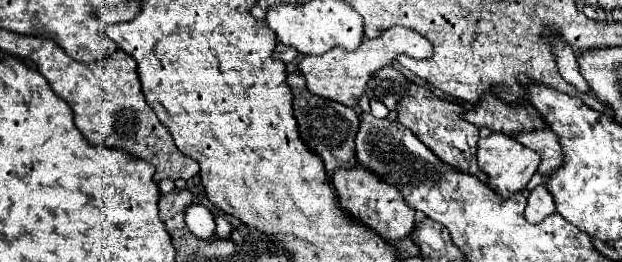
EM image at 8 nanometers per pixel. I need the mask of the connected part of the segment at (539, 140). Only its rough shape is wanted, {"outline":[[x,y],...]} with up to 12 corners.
{"outline":[[551,130],[511,134],[541,156],[539,174],[563,164],[563,150]]}

